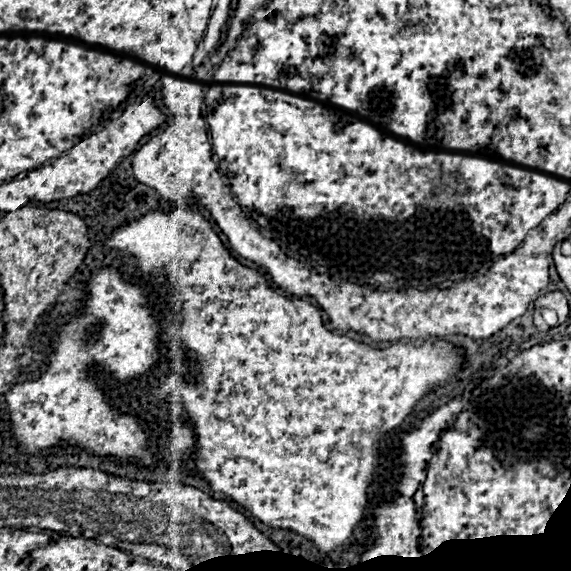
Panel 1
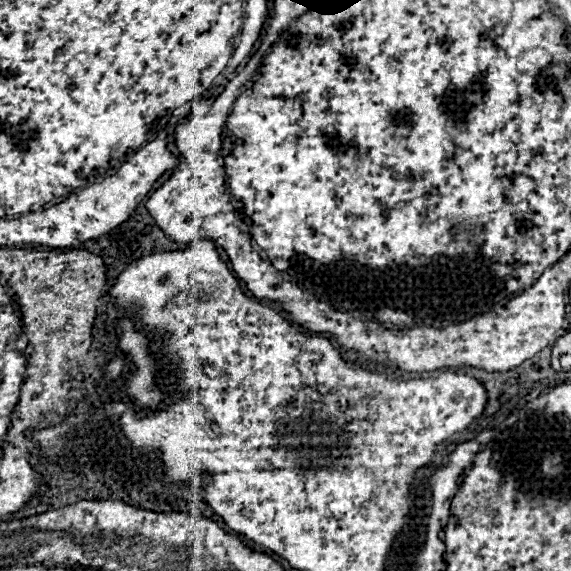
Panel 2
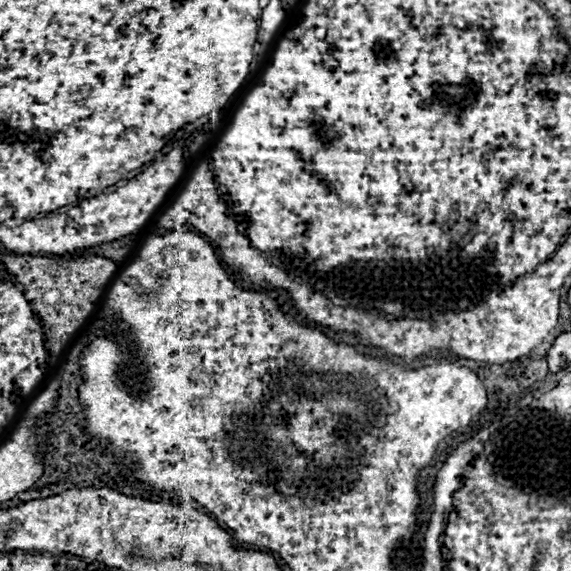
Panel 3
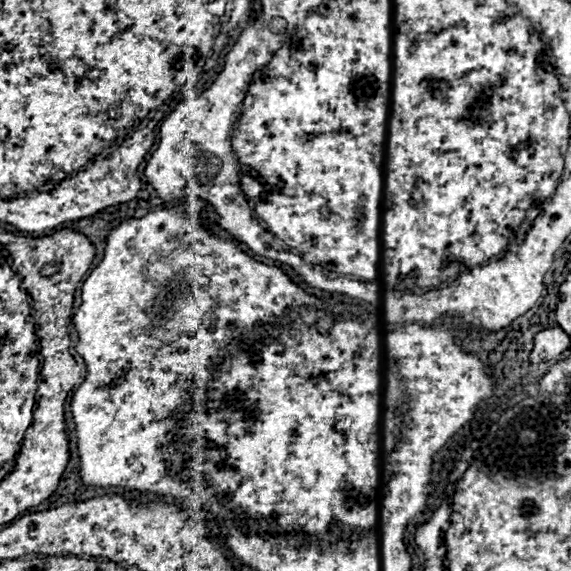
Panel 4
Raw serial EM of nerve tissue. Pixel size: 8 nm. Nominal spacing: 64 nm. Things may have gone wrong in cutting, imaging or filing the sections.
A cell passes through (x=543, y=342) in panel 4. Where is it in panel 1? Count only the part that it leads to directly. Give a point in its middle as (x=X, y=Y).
(x=555, y=300)

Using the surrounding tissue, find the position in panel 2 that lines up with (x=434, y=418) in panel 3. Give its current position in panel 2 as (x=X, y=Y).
(x=440, y=422)

